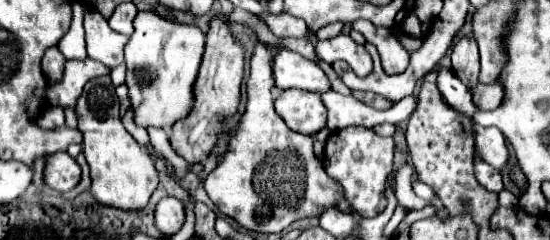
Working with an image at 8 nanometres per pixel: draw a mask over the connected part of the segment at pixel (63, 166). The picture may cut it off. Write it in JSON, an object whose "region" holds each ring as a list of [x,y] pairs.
{"region":[[[56,153],[46,157],[44,185],[54,191],[66,193],[80,181],[80,165],[68,153]]]}

